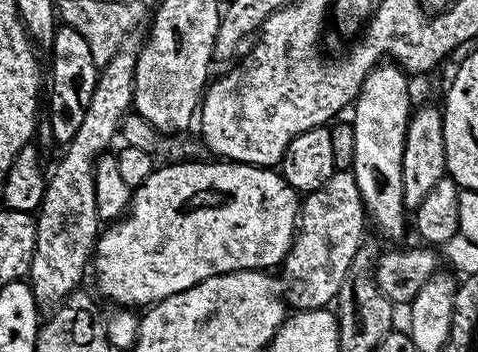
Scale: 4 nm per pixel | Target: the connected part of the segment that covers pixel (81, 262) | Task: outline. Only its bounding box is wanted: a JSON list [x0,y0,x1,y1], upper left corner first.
[29,48,135,308]

